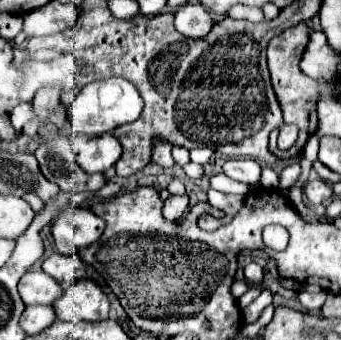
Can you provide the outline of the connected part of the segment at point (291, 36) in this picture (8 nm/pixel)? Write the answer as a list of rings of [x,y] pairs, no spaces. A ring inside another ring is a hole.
[[[299,24],[291,30],[285,30],[283,34],[275,36],[271,42],[269,42],[269,48],[267,48],[267,62],[269,62],[269,72],[271,72],[271,82],[273,82],[273,88],[275,88],[275,94],[279,98],[279,104],[281,104],[281,110],[283,110],[283,120],[285,124],[295,124],[299,128],[299,136],[297,136],[297,142],[293,148],[289,150],[279,150],[277,148],[277,130],[271,132],[271,138],[269,138],[269,150],[279,156],[281,160],[289,160],[293,156],[297,156],[307,138],[311,136],[311,114],[313,114],[313,132],[317,130],[317,100],[319,100],[319,90],[317,90],[317,82],[307,78],[301,70],[299,70],[299,58],[303,56],[303,50],[307,46],[307,40],[309,40],[309,30],[305,24]]]

